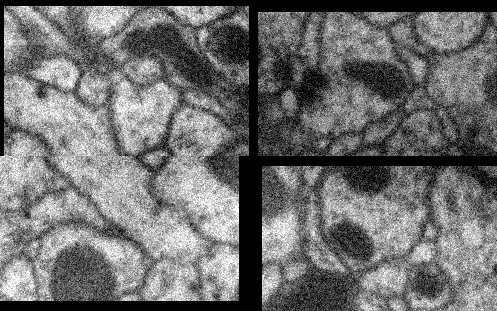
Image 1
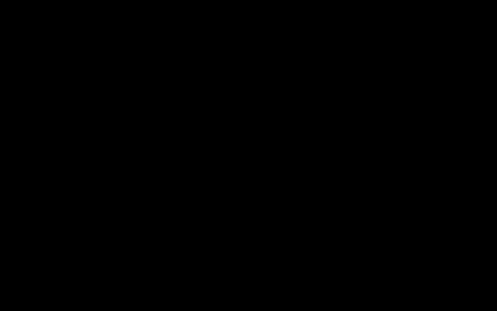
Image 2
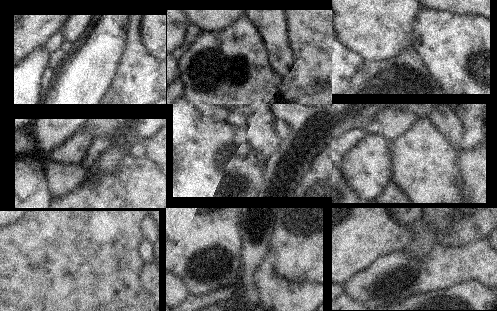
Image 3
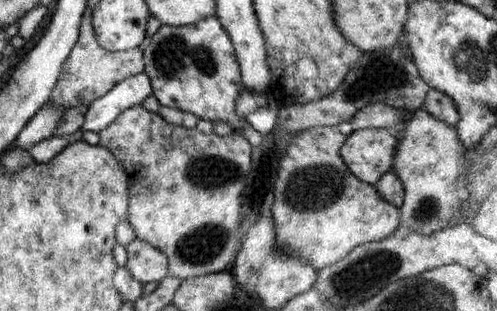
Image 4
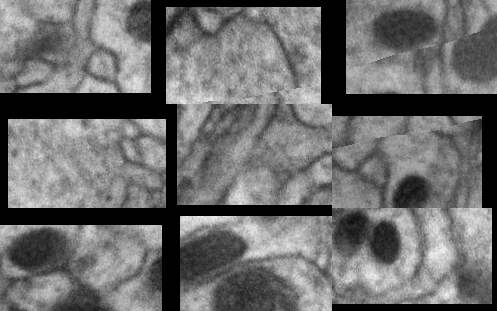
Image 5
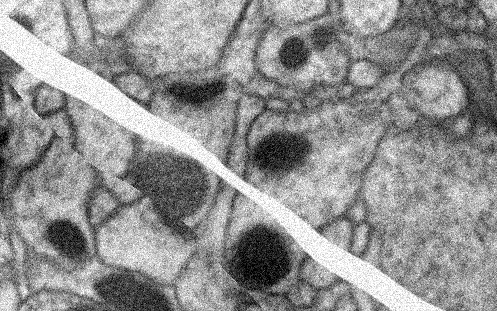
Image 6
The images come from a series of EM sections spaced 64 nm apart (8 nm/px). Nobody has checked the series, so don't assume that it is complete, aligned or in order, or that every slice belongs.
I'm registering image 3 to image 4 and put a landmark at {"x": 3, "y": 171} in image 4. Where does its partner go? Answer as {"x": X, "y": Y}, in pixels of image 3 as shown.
{"x": 53, "y": 183}

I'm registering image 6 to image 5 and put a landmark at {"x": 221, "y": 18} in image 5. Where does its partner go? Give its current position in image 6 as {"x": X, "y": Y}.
{"x": 443, "y": 124}

